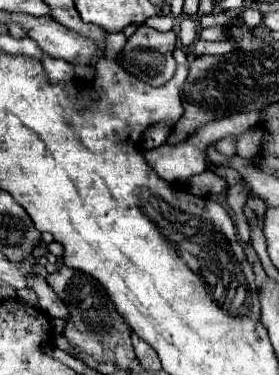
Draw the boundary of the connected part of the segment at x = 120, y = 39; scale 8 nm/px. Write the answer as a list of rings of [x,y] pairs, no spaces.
[[[106,32],[106,58],[114,58],[114,54],[118,54],[124,44],[126,44],[126,36],[122,32],[120,34]]]

